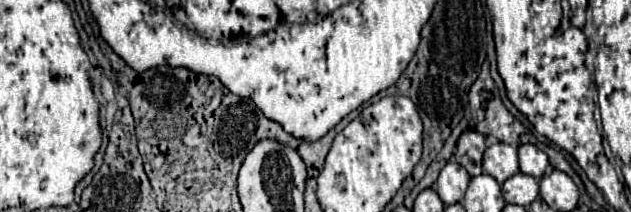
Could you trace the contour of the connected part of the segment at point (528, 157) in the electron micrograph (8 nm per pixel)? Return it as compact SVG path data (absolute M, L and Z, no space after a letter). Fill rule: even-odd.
M521 145L519 147L519 169L525 175L541 179L549 171L549 161L543 151L535 145Z

